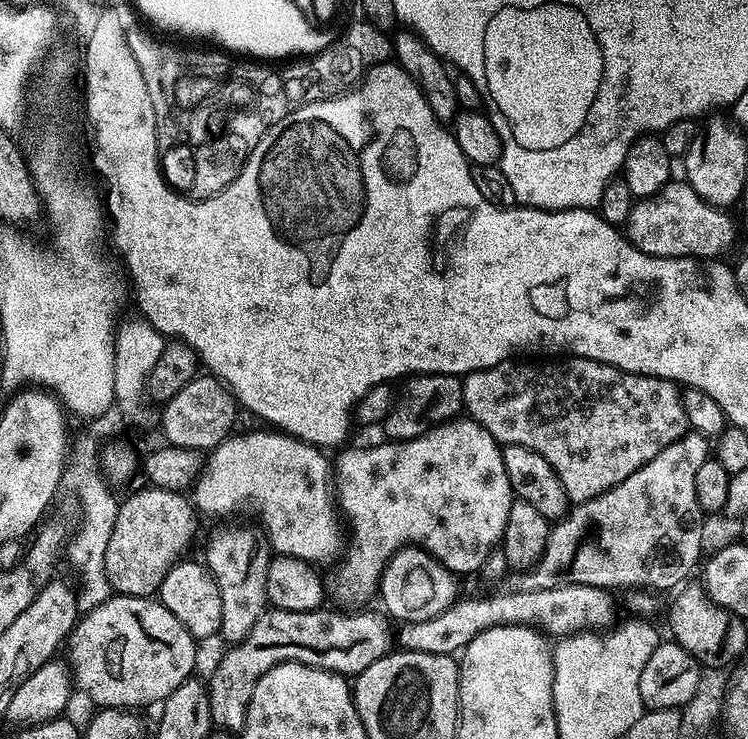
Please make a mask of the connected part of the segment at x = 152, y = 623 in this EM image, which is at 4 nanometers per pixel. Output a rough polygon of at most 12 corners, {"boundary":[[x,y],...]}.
{"boundary":[[112,594],[66,641],[100,708],[159,705],[196,640],[159,599]]}

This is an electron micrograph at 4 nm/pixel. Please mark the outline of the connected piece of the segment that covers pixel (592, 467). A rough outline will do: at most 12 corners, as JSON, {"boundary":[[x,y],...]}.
{"boundary":[[581,356],[468,373],[501,446],[601,496],[689,431],[673,381]]}

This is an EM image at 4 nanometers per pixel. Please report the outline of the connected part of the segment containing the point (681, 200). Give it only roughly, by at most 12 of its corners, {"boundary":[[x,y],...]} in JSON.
{"boundary":[[676,178],[633,203],[626,235],[651,256],[716,258],[727,211]]}

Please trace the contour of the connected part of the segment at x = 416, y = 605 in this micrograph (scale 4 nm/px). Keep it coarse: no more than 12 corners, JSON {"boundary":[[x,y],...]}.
{"boundary":[[419,546],[399,548],[378,600],[393,621],[456,603],[457,573]]}

